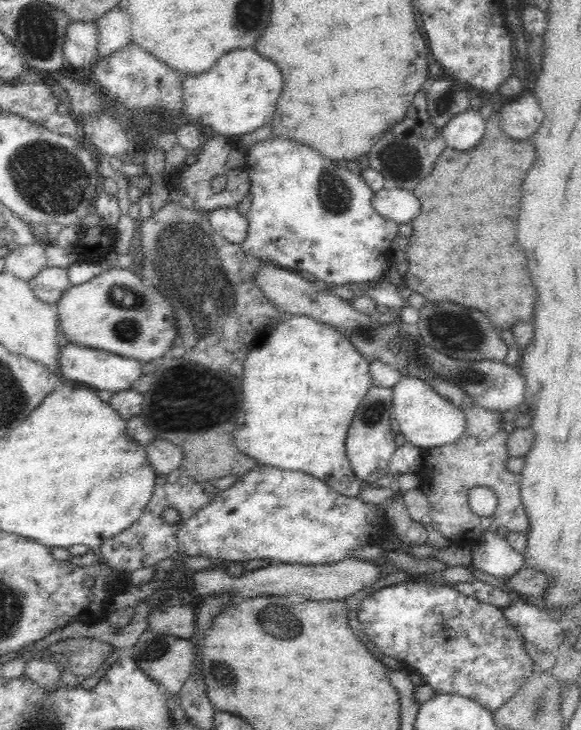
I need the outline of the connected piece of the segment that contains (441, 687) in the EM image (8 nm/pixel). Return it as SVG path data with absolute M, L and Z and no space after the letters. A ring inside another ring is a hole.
M413 581L386 586L364 598L356 614L366 634L368 634L369 639L374 642L382 654L385 654L388 659L393 661L393 665L403 668L408 671L408 673L411 671L420 674L420 677L424 678L426 685L432 688L434 693L456 694L469 698L470 700L478 702L480 706L483 706L490 712L499 709L508 699L516 695L521 690L521 687L533 676L533 672L536 668L534 660L528 657L528 654L524 651L521 641L521 632L508 626L506 619L504 619L502 609L480 602L475 598L468 597L462 594L462 592L459 592L456 588L453 588L452 585L425 584Z

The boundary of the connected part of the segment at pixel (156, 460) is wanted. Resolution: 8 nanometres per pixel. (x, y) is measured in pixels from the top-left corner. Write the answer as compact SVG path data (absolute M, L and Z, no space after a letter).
M155 438L145 446L145 449L150 465L154 467L157 476L170 474L176 468L182 467L181 448L173 442Z

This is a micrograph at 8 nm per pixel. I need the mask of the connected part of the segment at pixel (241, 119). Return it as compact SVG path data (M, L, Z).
M250 48L232 50L208 72L184 77L184 115L193 125L210 127L215 135L236 138L270 124L281 93L282 74L274 62Z

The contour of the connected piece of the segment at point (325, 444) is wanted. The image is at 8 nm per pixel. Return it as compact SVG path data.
M291 315L285 316L270 334L267 334L264 342L260 347L252 349L243 362L243 374L238 379L242 382L242 410L236 418L236 424L233 428L233 439L238 450L256 460L259 463L274 466L282 470L301 470L314 478L327 482L334 490L350 497L356 497L359 493L360 485L363 483L354 473L350 463L348 462L345 449L345 438L348 434L350 423L370 390L371 376L369 373L369 362L356 350L356 348L348 341L348 339L335 328L318 322L316 319L310 318L306 315Z

